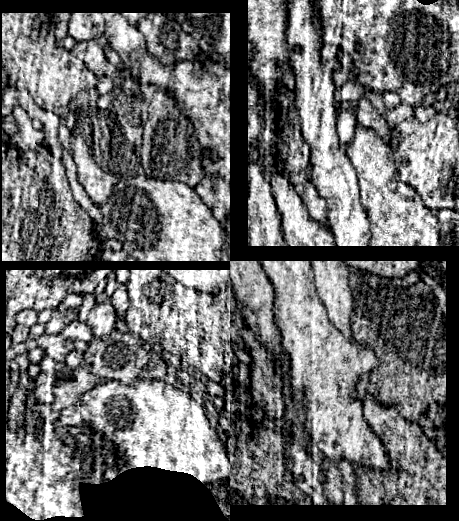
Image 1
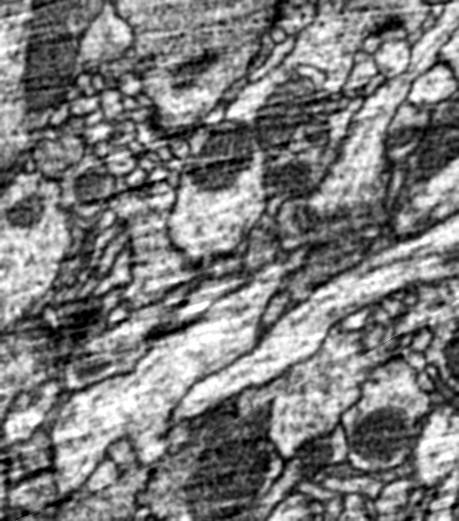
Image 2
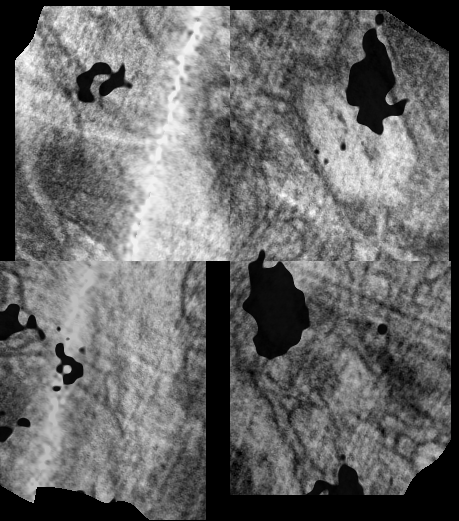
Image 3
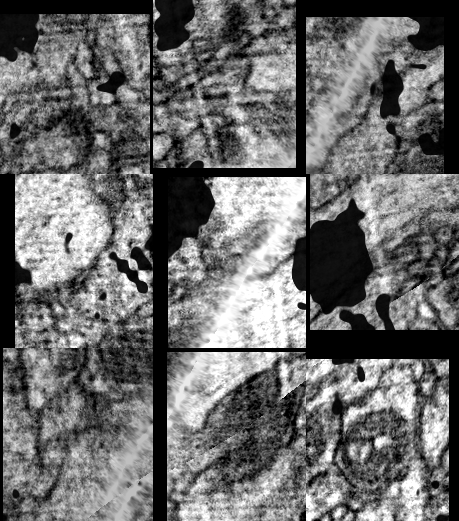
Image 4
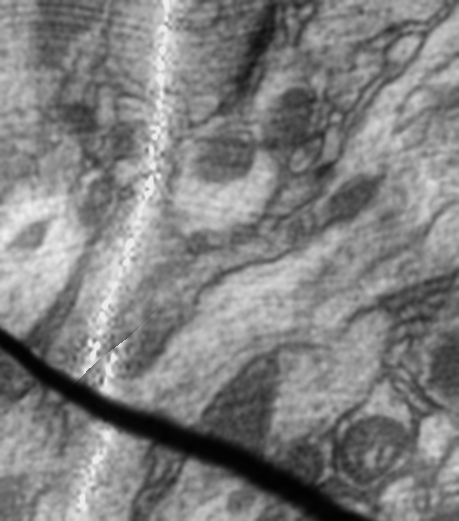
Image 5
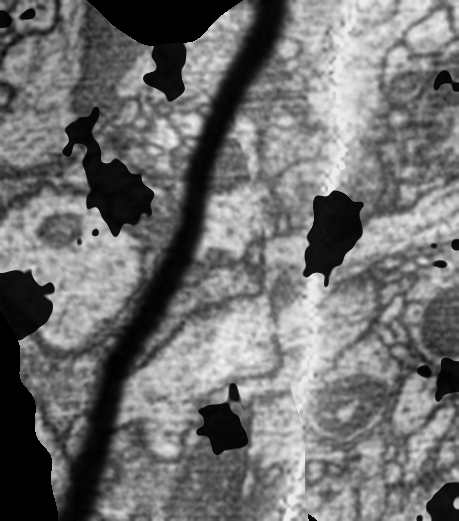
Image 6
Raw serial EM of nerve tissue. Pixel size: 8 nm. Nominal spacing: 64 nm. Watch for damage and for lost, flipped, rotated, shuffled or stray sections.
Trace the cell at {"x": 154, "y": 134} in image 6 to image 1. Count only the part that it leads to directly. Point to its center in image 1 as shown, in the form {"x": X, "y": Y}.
{"x": 58, "y": 347}

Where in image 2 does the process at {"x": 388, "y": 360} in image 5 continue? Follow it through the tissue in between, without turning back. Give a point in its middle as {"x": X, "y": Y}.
{"x": 423, "y": 338}

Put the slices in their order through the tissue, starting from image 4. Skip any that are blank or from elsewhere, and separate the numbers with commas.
4, 3, 5, 6, 2, 1

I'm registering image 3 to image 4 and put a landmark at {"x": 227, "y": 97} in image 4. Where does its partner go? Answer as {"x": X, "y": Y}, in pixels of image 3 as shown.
{"x": 359, "y": 337}

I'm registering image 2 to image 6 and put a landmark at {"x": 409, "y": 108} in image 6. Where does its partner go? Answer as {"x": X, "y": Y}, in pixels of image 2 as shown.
{"x": 415, "y": 154}

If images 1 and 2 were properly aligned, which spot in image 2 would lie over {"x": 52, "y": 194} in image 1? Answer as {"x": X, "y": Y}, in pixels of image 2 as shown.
{"x": 216, "y": 72}

